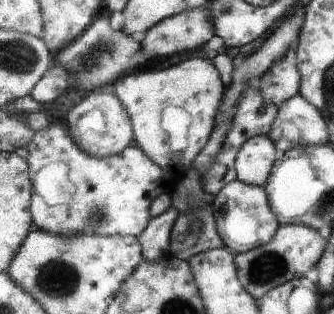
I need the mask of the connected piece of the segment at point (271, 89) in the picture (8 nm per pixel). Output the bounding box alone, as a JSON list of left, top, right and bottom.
[259,52,303,106]

